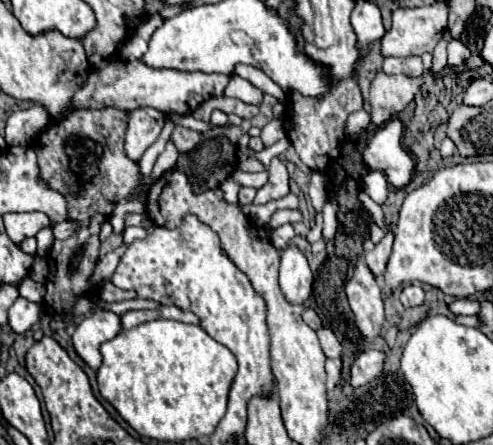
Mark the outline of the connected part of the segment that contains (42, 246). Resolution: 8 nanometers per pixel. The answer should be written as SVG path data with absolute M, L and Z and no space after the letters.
M44 227L36 233L36 241L38 241L38 255L44 257L48 255L52 243L54 243L54 233L52 233L52 227Z

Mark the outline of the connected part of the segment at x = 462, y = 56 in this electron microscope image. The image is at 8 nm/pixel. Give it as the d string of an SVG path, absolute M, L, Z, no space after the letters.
M450 41L450 45L448 45L448 65L452 65L452 67L464 65L470 57L472 57L472 53L466 45L462 45L460 41Z

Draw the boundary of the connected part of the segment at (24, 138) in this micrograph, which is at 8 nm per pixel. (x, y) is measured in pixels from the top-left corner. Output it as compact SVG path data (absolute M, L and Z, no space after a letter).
M32 105L32 109L14 111L6 121L8 145L30 145L48 125L48 109L44 105Z

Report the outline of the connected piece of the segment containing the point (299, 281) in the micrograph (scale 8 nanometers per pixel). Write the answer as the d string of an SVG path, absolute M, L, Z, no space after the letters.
M290 247L282 253L280 259L280 289L288 303L300 305L304 303L312 293L312 271L302 251L296 247Z

